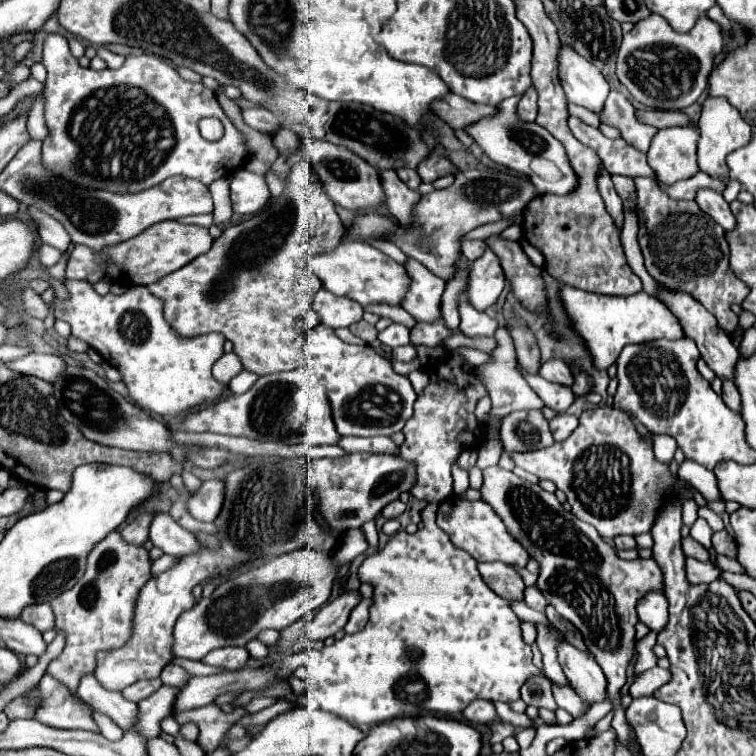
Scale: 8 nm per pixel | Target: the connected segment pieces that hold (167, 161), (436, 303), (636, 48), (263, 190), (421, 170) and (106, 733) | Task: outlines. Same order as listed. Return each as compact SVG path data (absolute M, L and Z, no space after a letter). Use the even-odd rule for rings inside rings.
M48 34L44 40L42 64L48 70L46 80L46 126L48 138L42 146L42 162L52 172L60 172L62 178L88 188L102 188L108 192L138 192L148 186L156 186L170 176L188 174L194 180L210 186L214 180L228 178L234 174L234 168L244 166L248 158L246 138L230 118L220 108L214 92L202 82L182 80L180 74L164 58L145 52L138 56L128 56L126 62L116 70L92 70L82 68L78 60L70 54L68 40L60 34ZM100 90L100 112L88 112L86 100L96 96ZM206 116L214 116L224 124L224 136L218 142L204 140L198 130L198 122Z
M408 258L404 262L406 274L410 276L410 292L402 298L402 308L420 322L432 322L440 316L440 298L446 282L434 276L418 260Z
M650 14L648 18L634 24L634 28L628 34L624 34L622 46L620 46L618 58L616 58L616 76L628 88L632 98L636 102L644 104L646 108L650 108L650 110L684 110L690 104L694 104L706 90L708 76L710 76L710 70L714 64L714 56L720 54L722 48L724 48L722 30L708 16L702 16L690 32L680 34L680 32L674 32L662 16Z
M238 170L230 182L230 200L234 212L254 214L264 208L270 192L264 182L264 176L258 176L250 170Z
M430 154L420 166L418 166L418 174L424 182L434 182L446 174L458 174L460 168L454 166L448 158L442 158L438 154Z
M94 712L94 720L100 726L100 732L102 732L104 738L108 738L108 740L120 740L124 736L124 730L120 726L116 726L108 716L104 716L100 712Z

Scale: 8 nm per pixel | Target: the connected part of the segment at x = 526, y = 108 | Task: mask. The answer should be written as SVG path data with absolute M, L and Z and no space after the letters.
M532 86L522 94L522 98L518 102L518 116L522 120L526 120L526 122L534 122L536 120L536 112L538 112L536 98L538 96L536 96L536 90Z

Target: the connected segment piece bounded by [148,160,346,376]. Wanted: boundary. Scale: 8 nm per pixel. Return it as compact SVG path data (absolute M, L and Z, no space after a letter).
M306 160L290 170L284 192L268 204L268 210L262 210L250 220L226 228L206 254L164 276L160 282L150 284L148 290L164 300L164 316L180 336L194 338L204 332L224 334L224 338L234 344L234 352L242 360L244 368L258 376L294 370L304 366L302 346L306 334L320 322L318 316L310 312L310 300L314 292L322 288L322 282L308 270L306 262L310 256L334 248L342 240L344 230L346 228L342 226L332 200L326 196L318 174Z

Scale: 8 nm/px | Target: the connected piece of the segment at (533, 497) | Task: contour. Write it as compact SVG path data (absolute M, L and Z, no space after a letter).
M500 466L484 470L480 492L482 500L504 520L514 540L518 540L530 558L540 564L536 586L546 602L582 632L588 650L594 654L608 680L608 696L614 700L612 728L618 734L618 742L630 748L630 744L636 744L636 736L626 724L620 706L620 688L626 684L626 668L634 656L634 626L638 622L634 606L646 592L662 590L662 572L658 564L652 558L620 560L614 554L614 546L602 540L594 526L564 510L554 494L542 490L538 484L524 482L514 472L502 470Z

